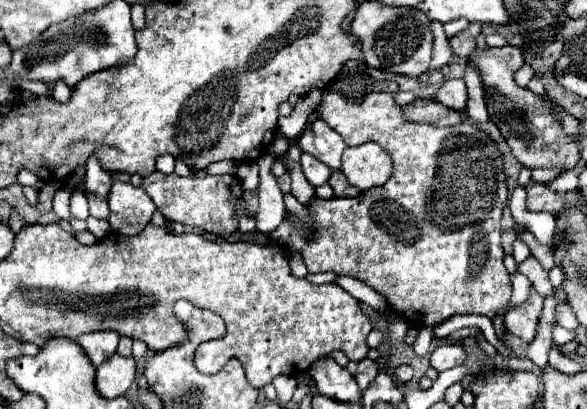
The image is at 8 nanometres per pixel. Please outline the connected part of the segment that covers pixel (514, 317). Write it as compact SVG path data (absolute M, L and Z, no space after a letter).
M531 289L527 301L511 307L505 315L505 327L509 333L521 337L525 343L531 343L537 331L537 321L543 309L543 297Z

